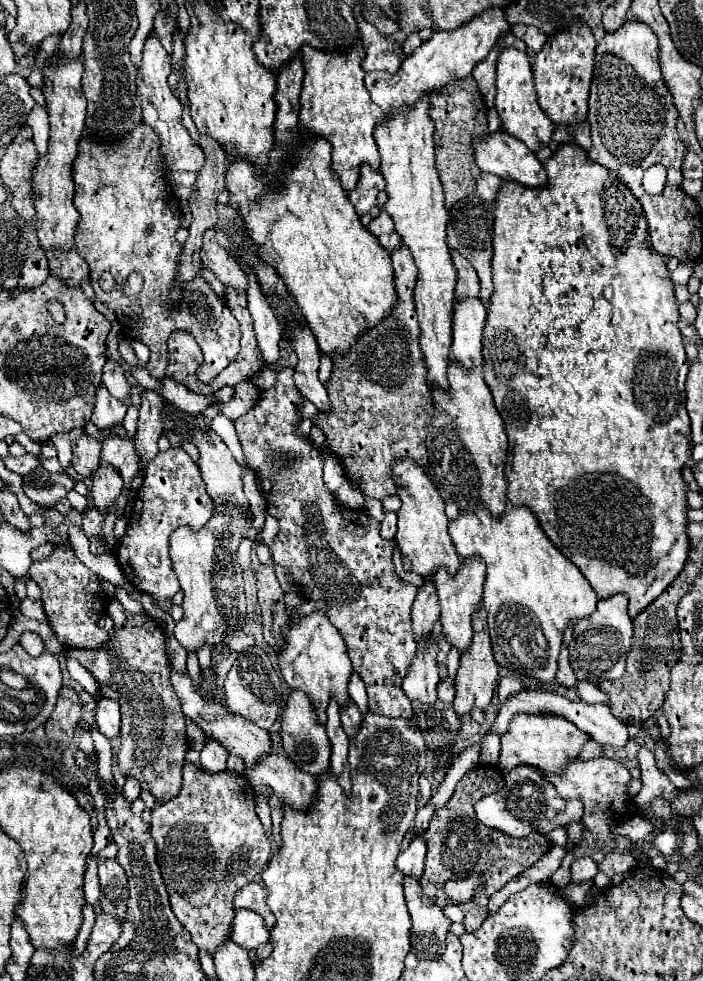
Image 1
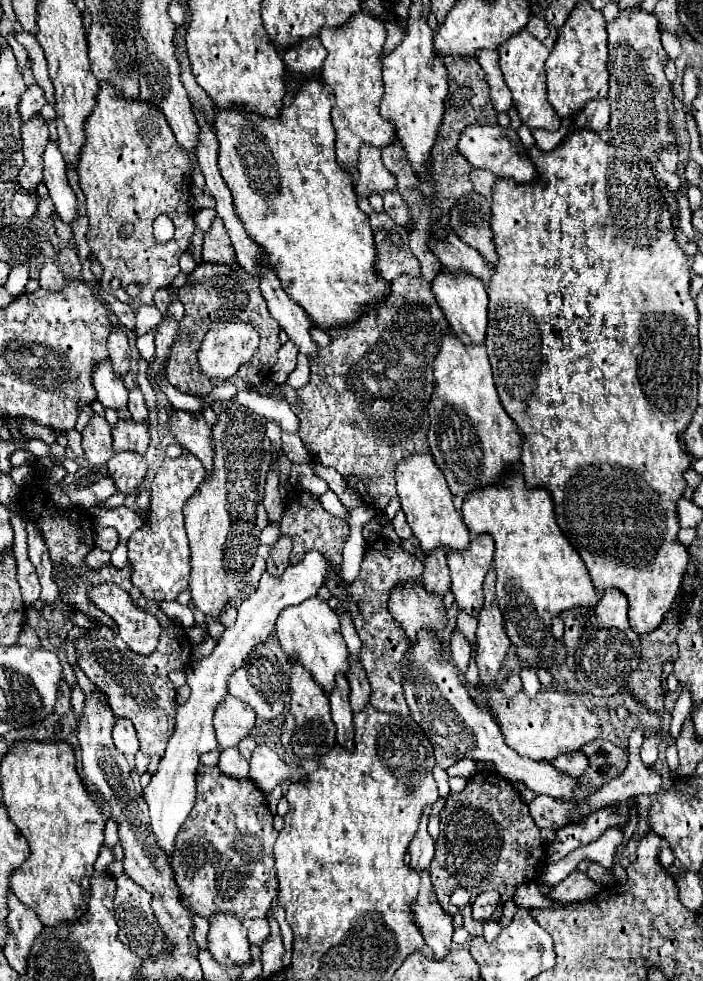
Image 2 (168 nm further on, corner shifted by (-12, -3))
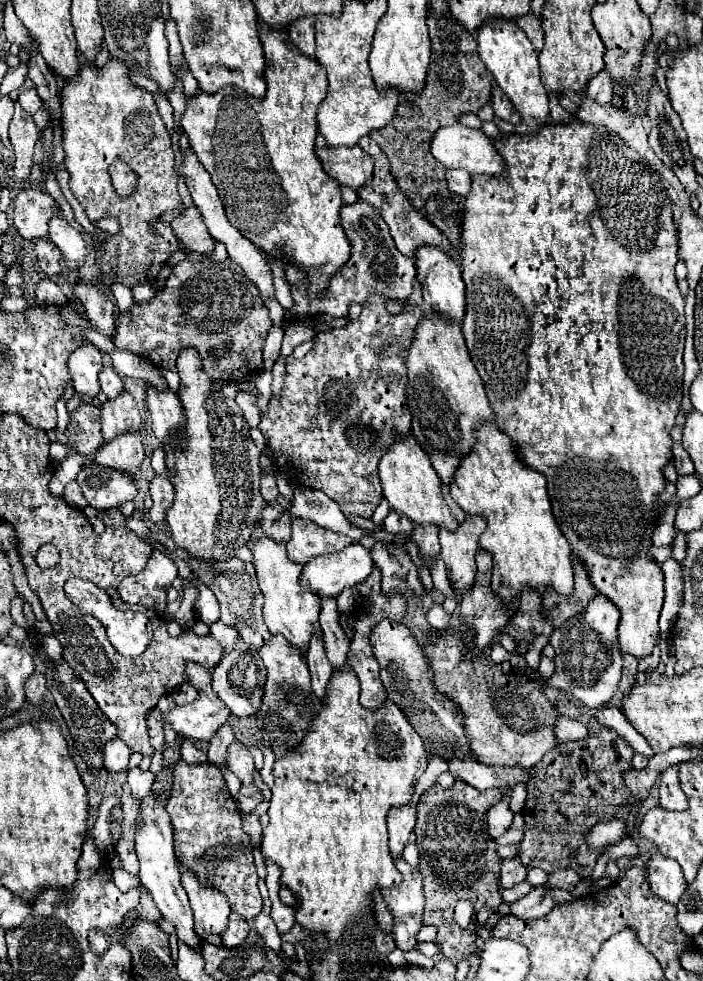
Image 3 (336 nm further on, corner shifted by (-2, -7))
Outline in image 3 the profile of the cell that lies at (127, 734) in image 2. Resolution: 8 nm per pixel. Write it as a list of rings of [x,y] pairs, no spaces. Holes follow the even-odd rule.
[[[120,738],[108,740],[102,746],[102,754],[104,754],[104,768],[108,772],[124,772],[128,768],[130,748]]]

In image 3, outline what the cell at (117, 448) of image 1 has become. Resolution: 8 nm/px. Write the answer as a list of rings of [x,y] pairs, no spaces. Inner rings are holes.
[[[122,390],[118,400],[108,400],[102,404],[102,434],[104,440],[112,440],[114,436],[140,428],[140,412],[134,398]]]

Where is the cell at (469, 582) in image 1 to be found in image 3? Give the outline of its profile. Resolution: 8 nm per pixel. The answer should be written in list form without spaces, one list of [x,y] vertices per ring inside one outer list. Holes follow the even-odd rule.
[[[466,516],[466,520],[454,532],[446,532],[446,528],[440,528],[440,556],[446,562],[450,584],[460,594],[468,592],[474,584],[474,556],[478,550],[478,538],[484,532],[484,528],[486,522],[482,520],[482,516]]]

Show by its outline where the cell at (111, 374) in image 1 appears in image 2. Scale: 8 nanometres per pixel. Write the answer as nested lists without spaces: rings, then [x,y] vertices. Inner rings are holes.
[[[116,324],[112,328],[112,334],[108,336],[108,352],[110,352],[110,362],[114,372],[124,378],[130,372],[130,346],[128,346],[128,336],[124,330],[120,330]]]

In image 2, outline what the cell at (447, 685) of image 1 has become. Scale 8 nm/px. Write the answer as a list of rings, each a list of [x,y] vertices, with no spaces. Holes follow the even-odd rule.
[[[458,630],[452,634],[450,650],[452,650],[452,658],[454,658],[454,664],[458,666],[460,674],[466,674],[470,658],[472,658],[472,646],[466,642],[466,638]]]

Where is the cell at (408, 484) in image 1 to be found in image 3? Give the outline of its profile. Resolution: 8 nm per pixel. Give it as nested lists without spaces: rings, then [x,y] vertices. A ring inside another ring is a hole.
[[[412,434],[396,436],[394,444],[390,446],[390,452],[382,456],[378,468],[380,468],[384,498],[390,502],[392,510],[396,510],[398,514],[404,514],[408,520],[416,524],[436,524],[452,532],[458,528],[454,514],[450,512],[448,504],[442,498],[442,480],[434,472],[430,458],[420,448],[418,440],[414,440]]]

